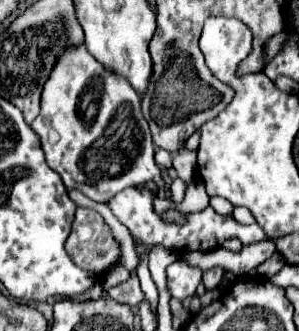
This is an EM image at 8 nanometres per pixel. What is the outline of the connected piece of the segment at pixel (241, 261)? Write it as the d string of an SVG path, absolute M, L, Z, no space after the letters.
M271 239L245 245L239 253L231 253L223 247L213 251L195 251L195 253L181 253L179 259L189 263L191 267L197 267L201 271L209 271L213 267L223 267L227 271L233 271L235 275L249 275L255 267L259 267L263 261L271 257L271 253L277 251Z

